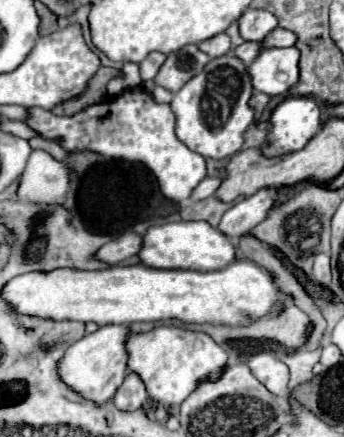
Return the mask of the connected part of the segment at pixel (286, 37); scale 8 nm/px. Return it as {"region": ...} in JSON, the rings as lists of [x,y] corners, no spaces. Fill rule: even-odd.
{"region":[[[276,27],[274,31],[270,31],[264,41],[260,41],[262,47],[292,47],[296,43],[296,35],[292,31],[280,29]]]}

